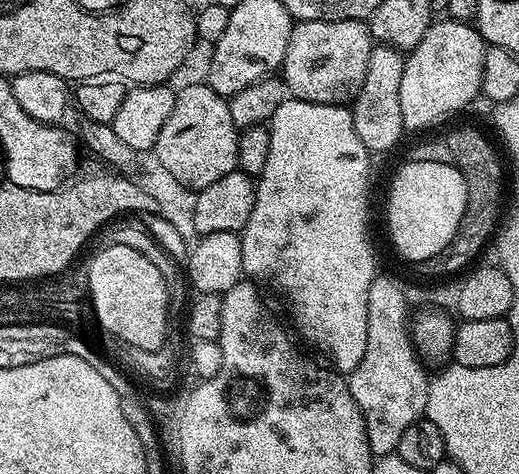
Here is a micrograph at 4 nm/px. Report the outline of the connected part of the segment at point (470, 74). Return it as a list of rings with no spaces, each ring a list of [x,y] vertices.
[[[447,17],[442,21],[433,22],[429,27],[426,37],[414,48],[407,52],[402,73],[402,89],[400,100],[402,101],[402,117],[405,128],[409,132],[420,131],[455,111],[460,111],[472,98],[480,95],[480,82],[482,81],[482,61],[484,60],[484,38],[476,30],[472,23],[460,23],[457,19]]]

